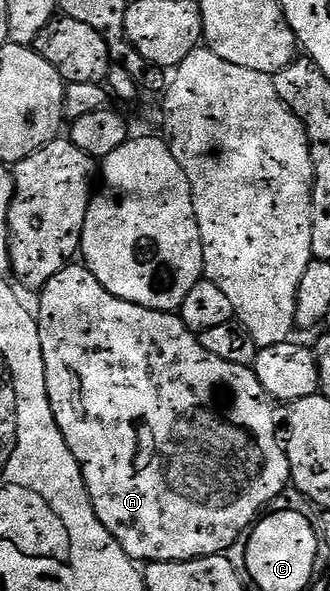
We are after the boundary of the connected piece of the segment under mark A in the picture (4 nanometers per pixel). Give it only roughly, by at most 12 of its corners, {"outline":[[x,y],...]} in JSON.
{"outline":[[86,265],[49,404],[136,563],[226,555],[289,486],[254,369]]}

